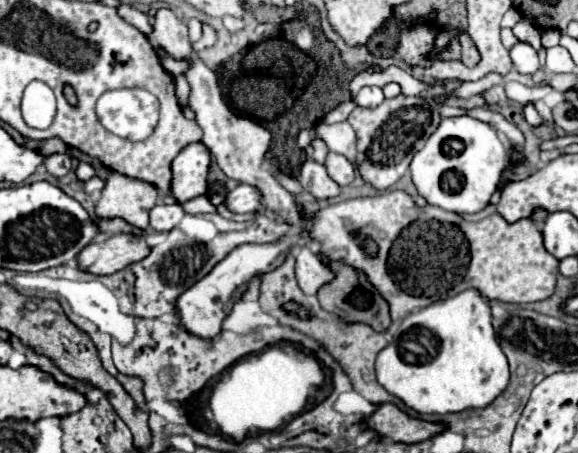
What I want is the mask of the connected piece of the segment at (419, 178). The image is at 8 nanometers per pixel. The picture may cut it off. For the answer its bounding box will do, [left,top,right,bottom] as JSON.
[410,116,508,214]

